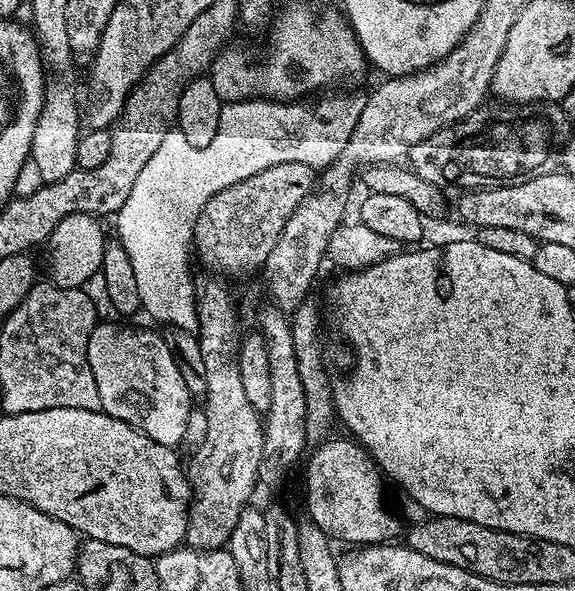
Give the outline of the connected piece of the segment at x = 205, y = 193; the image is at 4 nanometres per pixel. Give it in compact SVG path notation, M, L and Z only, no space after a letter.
M336 92L321 100L311 100L281 102L263 98L236 98L228 102L232 104L225 103L221 107L218 134L214 134L214 142L210 142L210 146L190 146L190 142L182 138L179 130L170 131L166 138L162 138L150 162L146 162L146 167L138 174L126 202L122 202L122 206L114 214L114 236L122 246L126 246L126 254L130 257L134 278L138 282L140 306L145 313L148 311L154 319L170 324L166 326L176 330L195 333L199 329L198 288L197 285L192 285L192 272L188 269L188 248L190 252L190 241L196 231L200 211L206 206L206 202L210 202L210 198L214 198L214 194L226 190L226 186L254 178L254 174L262 174L262 170L270 170L270 166L302 162L302 166L323 170L335 162L338 154L342 154L350 134L354 134L354 126L358 126L358 118L362 118L365 97L355 96L352 92Z

